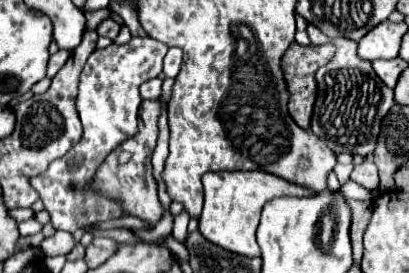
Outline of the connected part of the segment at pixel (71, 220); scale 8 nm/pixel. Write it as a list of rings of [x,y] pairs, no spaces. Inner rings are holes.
[[[149,36],[131,38],[123,46],[113,42],[103,50],[95,50],[85,62],[77,94],[77,112],[83,122],[83,138],[77,142],[77,146],[73,146],[73,150],[69,150],[69,154],[51,162],[43,174],[31,178],[31,186],[39,192],[45,210],[51,214],[51,224],[55,230],[75,232],[85,224],[99,224],[123,214],[119,202],[85,192],[83,186],[93,178],[105,156],[117,144],[137,132],[137,110],[141,104],[139,86],[145,80],[161,74],[167,50],[169,46]]]

